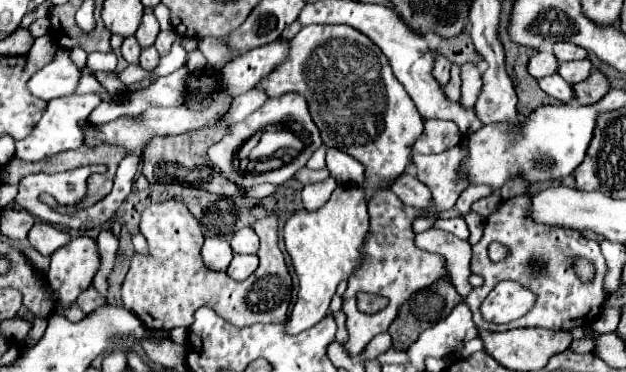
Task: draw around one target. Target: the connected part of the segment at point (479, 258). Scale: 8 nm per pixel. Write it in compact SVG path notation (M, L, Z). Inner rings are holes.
M527 195L501 201L499 209L487 217L485 235L481 237L477 245L473 245L471 273L477 273L485 279L485 285L479 289L473 289L465 299L467 307L473 313L473 323L477 325L477 329L489 329L489 331L507 331L513 327L543 327L551 331L569 331L574 327L589 327L595 321L595 317L603 311L605 301L607 301L607 291L603 289L607 263L599 249L599 243L583 237L579 231L573 231L573 229L561 229L561 227L549 227L549 225L535 223L525 215L527 207L529 207ZM491 241L499 241L507 245L511 249L509 257L499 263L489 261L487 245ZM571 257L587 257L595 263L597 275L591 283L581 283L577 279L577 275L571 269ZM503 279L519 281L523 287L537 293L537 303L525 317L517 321L511 321L507 325L487 323L483 321L479 313L479 305L489 295L489 291Z

